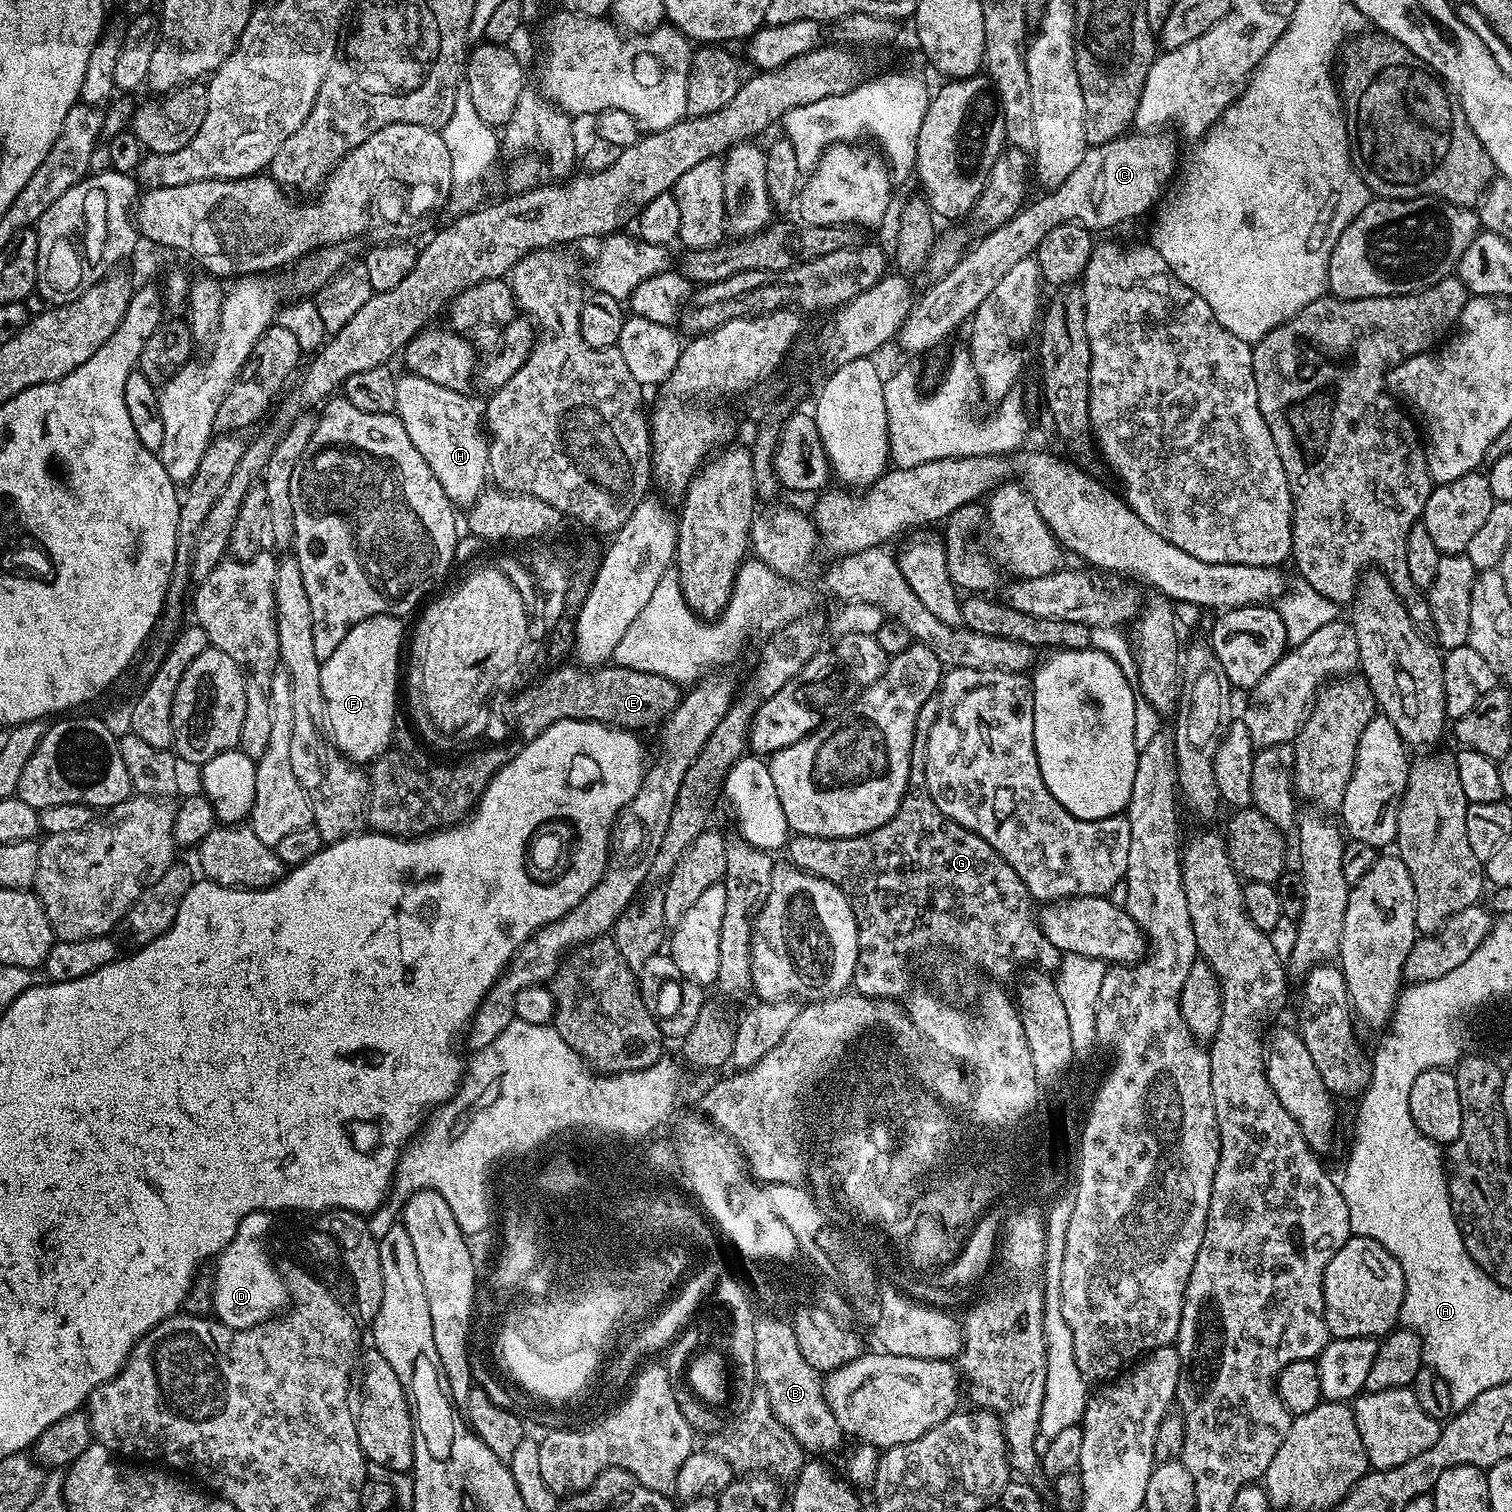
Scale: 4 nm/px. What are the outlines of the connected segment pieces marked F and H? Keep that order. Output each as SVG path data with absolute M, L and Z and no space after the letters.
M371 616L346 634L338 642L338 650L320 665L322 698L326 705L326 724L337 748L357 765L364 766L389 751L392 740L392 723L396 720L396 683L402 680L402 652L404 628L394 616Z
M411 374L396 376L396 410L395 416L406 426L406 434L410 434L410 442L426 458L426 466L434 470L434 478L442 482L442 490L446 490L446 498L453 505L471 506L481 492L485 491L486 481L489 479L488 471L488 437L482 427L482 412L471 400L471 395L455 392L446 386L438 386L438 382L430 382L421 376Z

